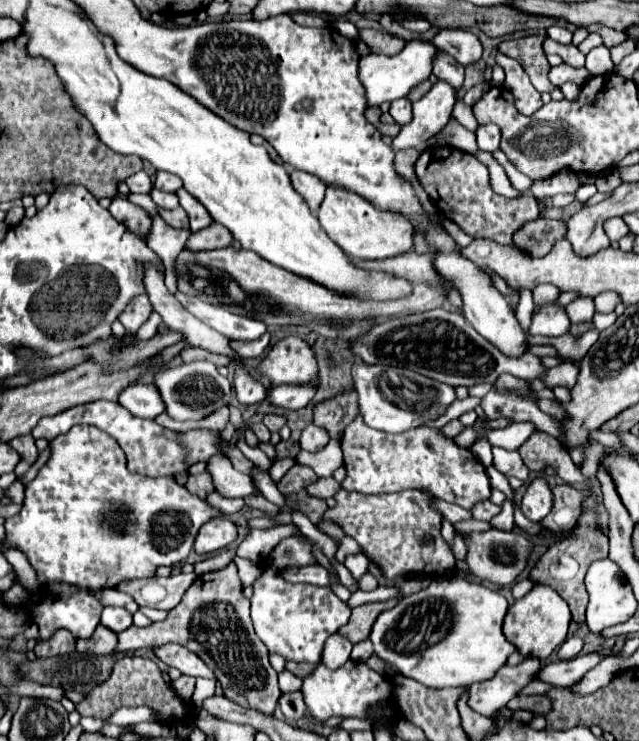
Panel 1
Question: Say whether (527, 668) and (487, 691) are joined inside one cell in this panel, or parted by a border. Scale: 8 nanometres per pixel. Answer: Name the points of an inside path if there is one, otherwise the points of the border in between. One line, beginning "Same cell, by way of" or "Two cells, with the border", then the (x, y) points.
Same cell, by way of (511, 687)

